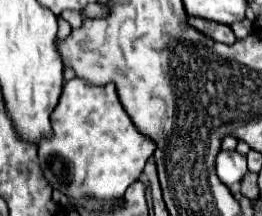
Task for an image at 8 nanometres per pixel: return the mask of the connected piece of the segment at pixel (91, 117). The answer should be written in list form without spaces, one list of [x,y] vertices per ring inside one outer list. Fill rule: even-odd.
[[[74,77],[64,83],[62,97],[52,113],[52,129],[54,137],[42,139],[38,143],[38,155],[40,155],[40,165],[44,171],[44,177],[52,185],[52,189],[60,189],[68,197],[80,199],[80,197],[96,197],[96,199],[116,199],[122,197],[124,191],[140,177],[146,159],[154,153],[156,143],[142,135],[128,113],[124,111],[116,89],[112,83],[90,87],[86,81]]]

